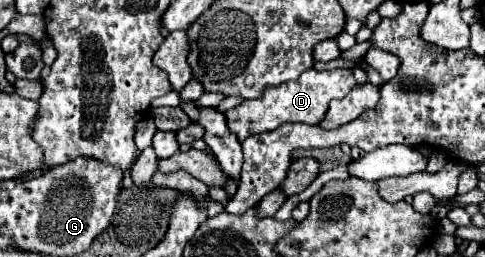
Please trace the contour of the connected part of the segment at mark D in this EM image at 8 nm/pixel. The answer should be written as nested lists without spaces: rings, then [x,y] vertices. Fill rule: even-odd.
[[[334,69],[334,71],[304,71],[298,81],[282,83],[282,87],[270,87],[262,99],[254,99],[250,103],[240,103],[234,109],[226,111],[226,125],[230,133],[238,137],[242,143],[248,135],[260,135],[278,129],[284,123],[306,123],[306,125],[318,125],[326,111],[328,103],[332,99],[344,97],[352,87],[356,85],[356,79],[352,77],[352,69]]]

